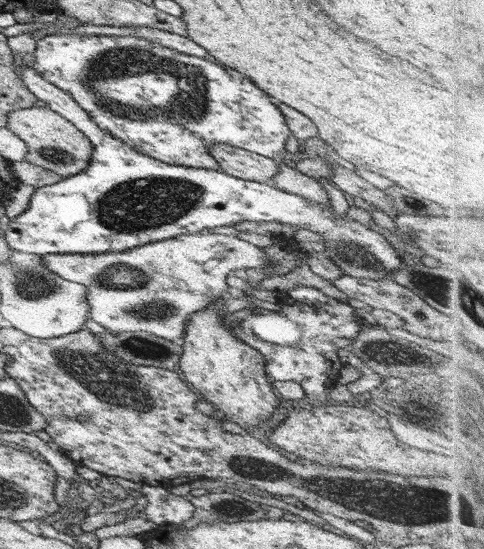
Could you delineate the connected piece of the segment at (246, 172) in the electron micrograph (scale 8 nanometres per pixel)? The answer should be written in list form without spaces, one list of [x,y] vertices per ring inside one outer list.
[[[212,144],[207,151],[222,173],[244,181],[268,183],[277,171],[277,162],[228,144]]]

